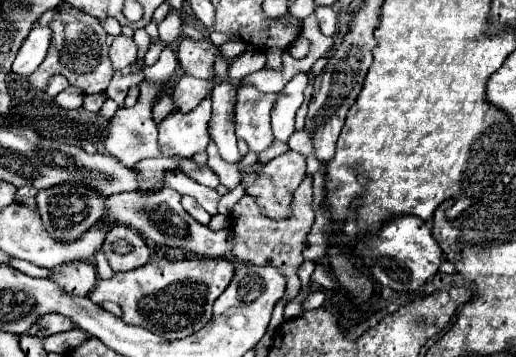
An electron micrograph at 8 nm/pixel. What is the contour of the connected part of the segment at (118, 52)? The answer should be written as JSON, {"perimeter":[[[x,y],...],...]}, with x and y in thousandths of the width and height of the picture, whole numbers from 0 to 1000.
{"perimeter":[[[225,101],[217,129],[213,129],[213,168],[217,168],[217,185],[225,196],[236,196],[244,185],[252,185],[260,168],[264,168],[264,123],[256,106],[244,106],[244,101]]]}

